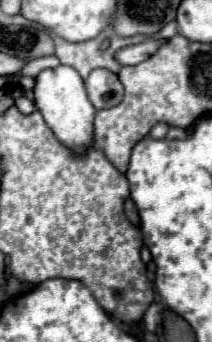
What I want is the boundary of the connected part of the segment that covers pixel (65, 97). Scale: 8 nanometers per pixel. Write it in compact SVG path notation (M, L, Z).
M58 65L54 69L42 71L36 77L34 101L36 101L36 107L42 113L44 121L58 137L58 141L64 147L68 147L74 155L84 155L92 147L96 109L94 109L94 105L90 105L90 99L84 89L84 81L76 69L70 69L66 65Z

